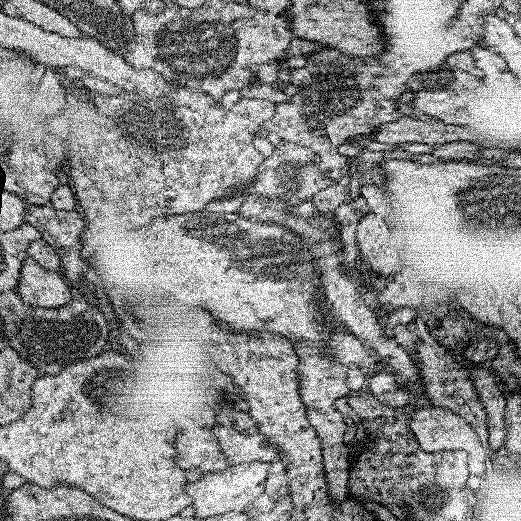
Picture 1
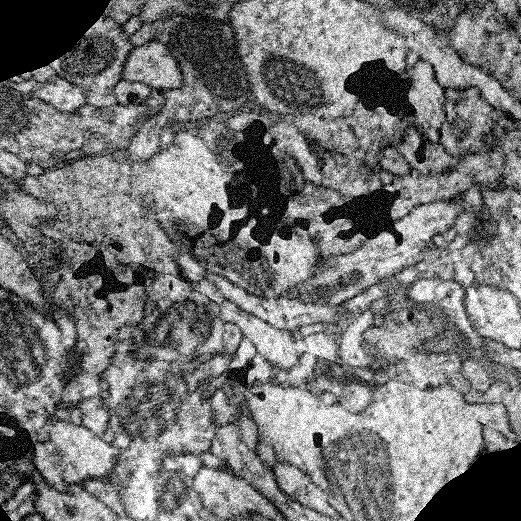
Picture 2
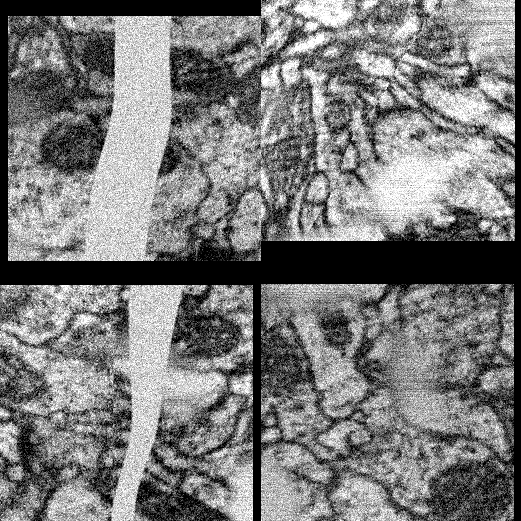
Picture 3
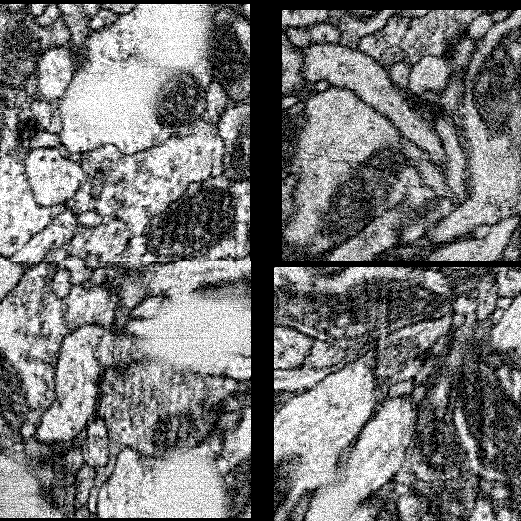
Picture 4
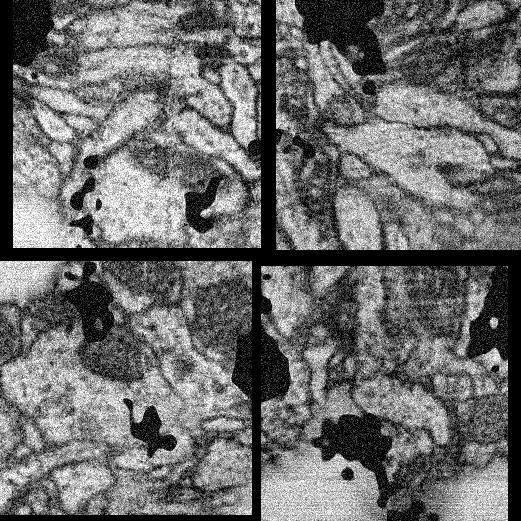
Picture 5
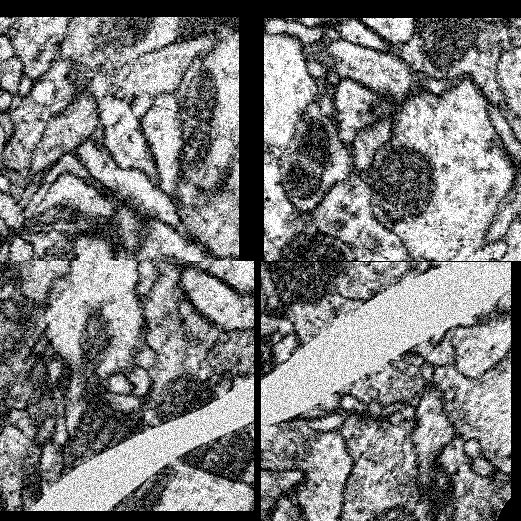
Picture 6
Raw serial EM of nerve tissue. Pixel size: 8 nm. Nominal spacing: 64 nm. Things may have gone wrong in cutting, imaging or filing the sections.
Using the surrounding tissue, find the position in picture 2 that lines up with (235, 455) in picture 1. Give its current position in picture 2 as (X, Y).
(400, 126)

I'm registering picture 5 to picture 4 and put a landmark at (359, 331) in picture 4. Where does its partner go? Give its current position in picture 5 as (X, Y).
(322, 145)

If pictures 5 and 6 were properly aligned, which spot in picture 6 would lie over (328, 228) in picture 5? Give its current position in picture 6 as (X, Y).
(224, 280)

